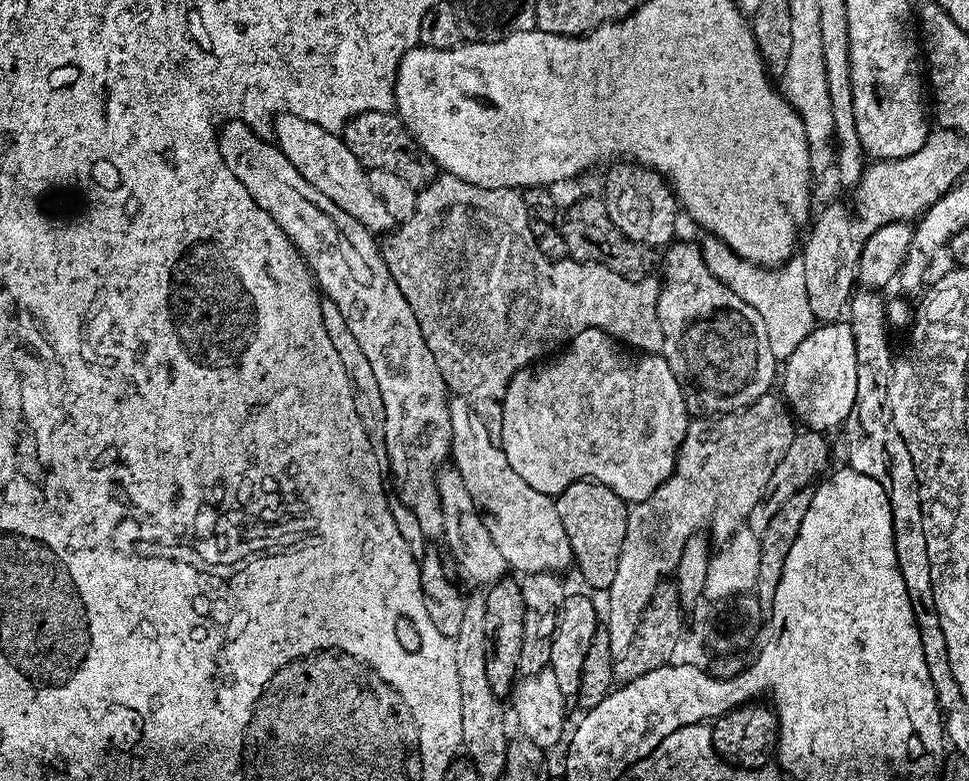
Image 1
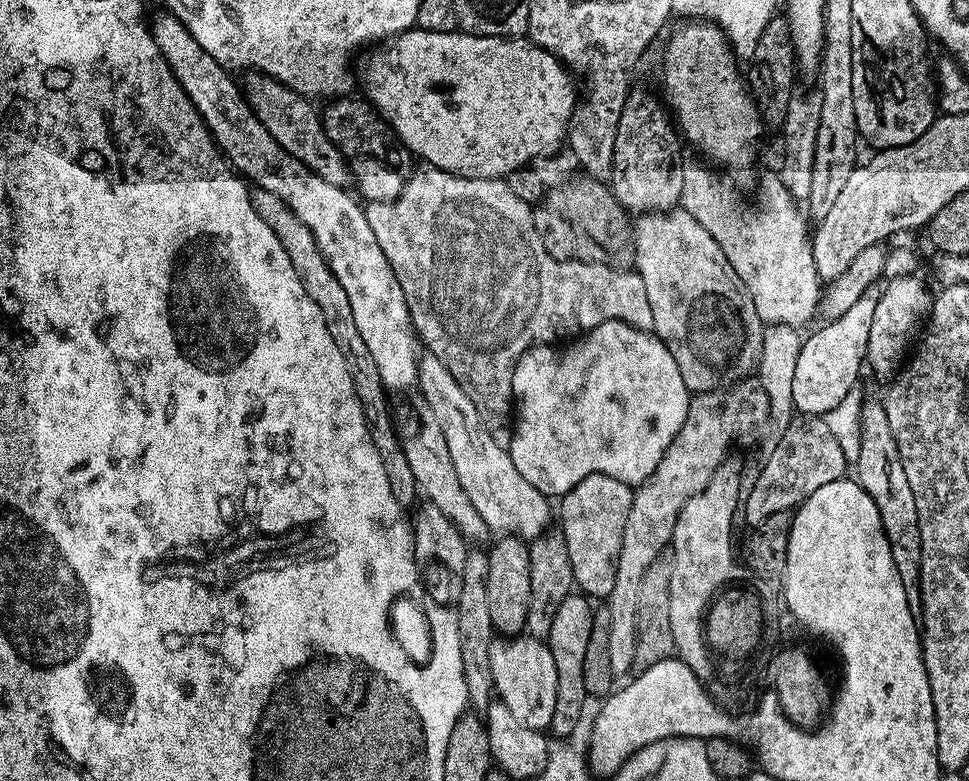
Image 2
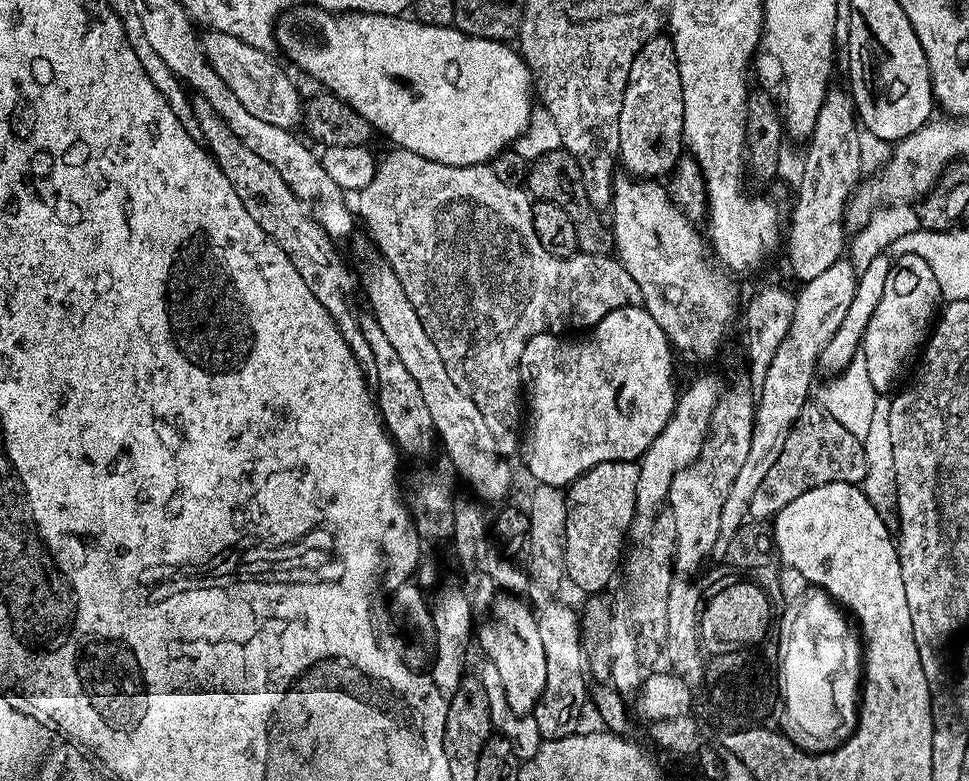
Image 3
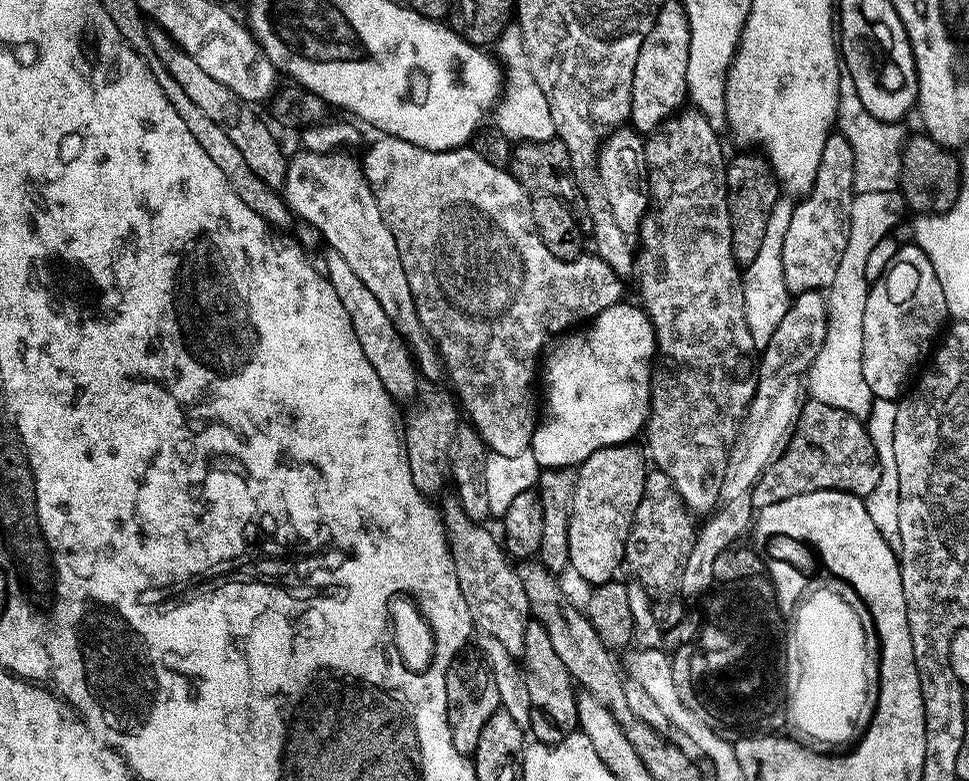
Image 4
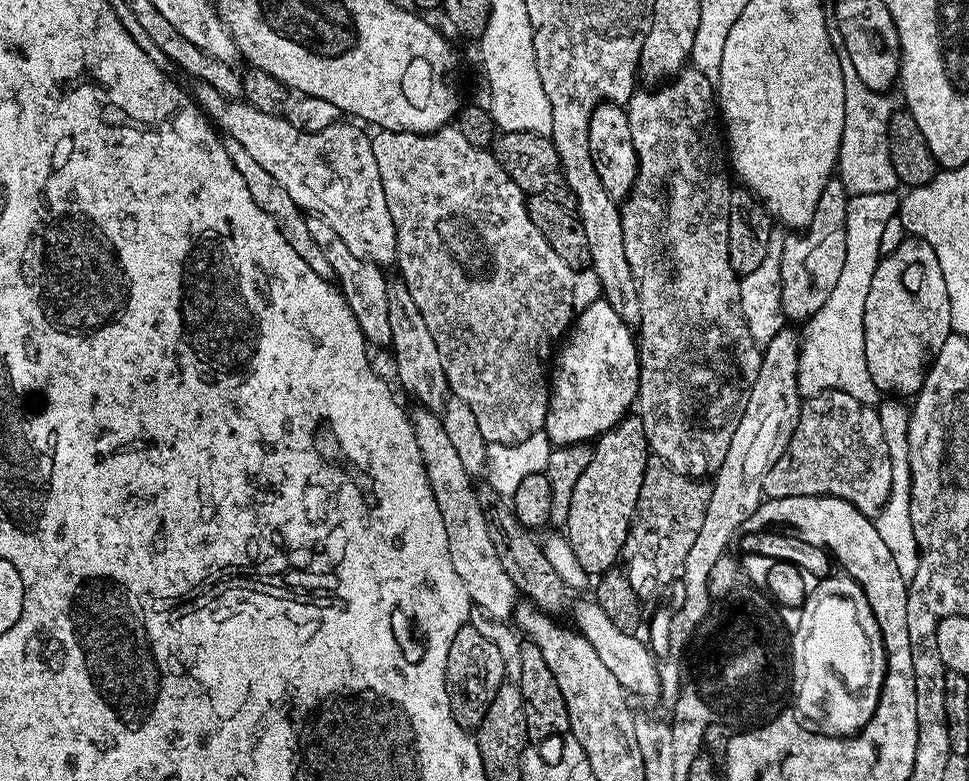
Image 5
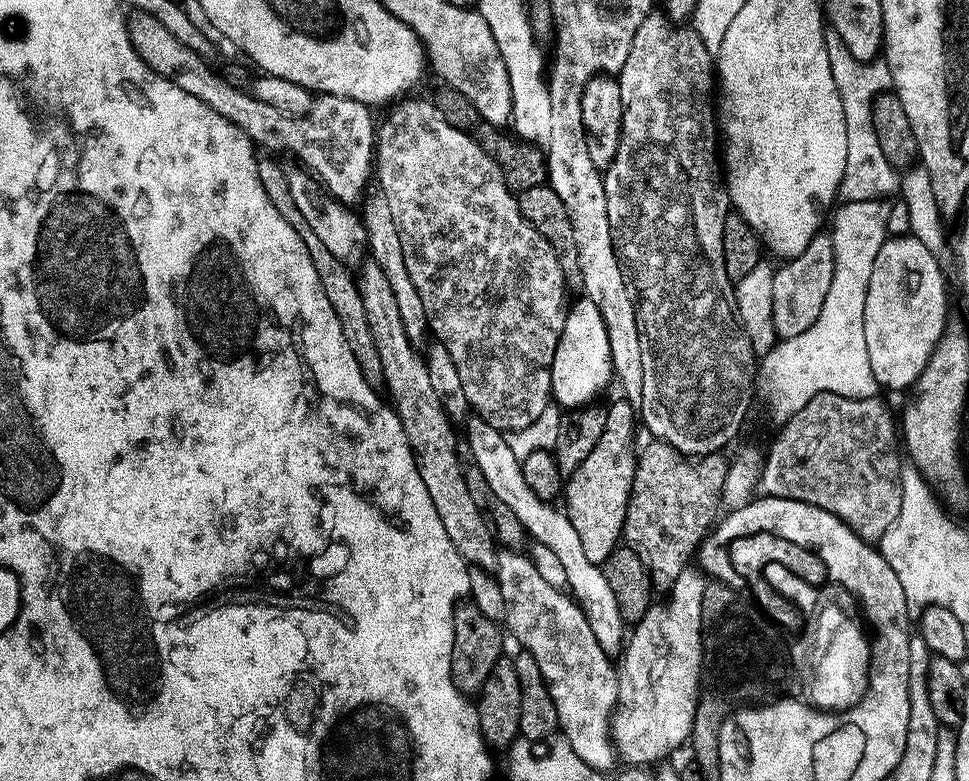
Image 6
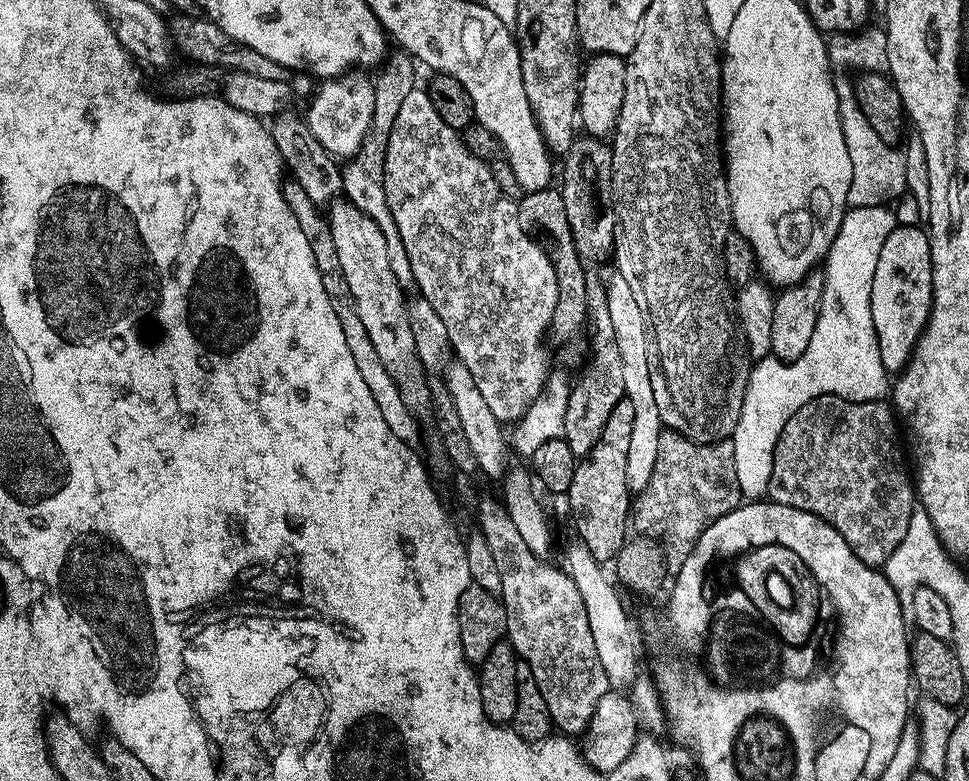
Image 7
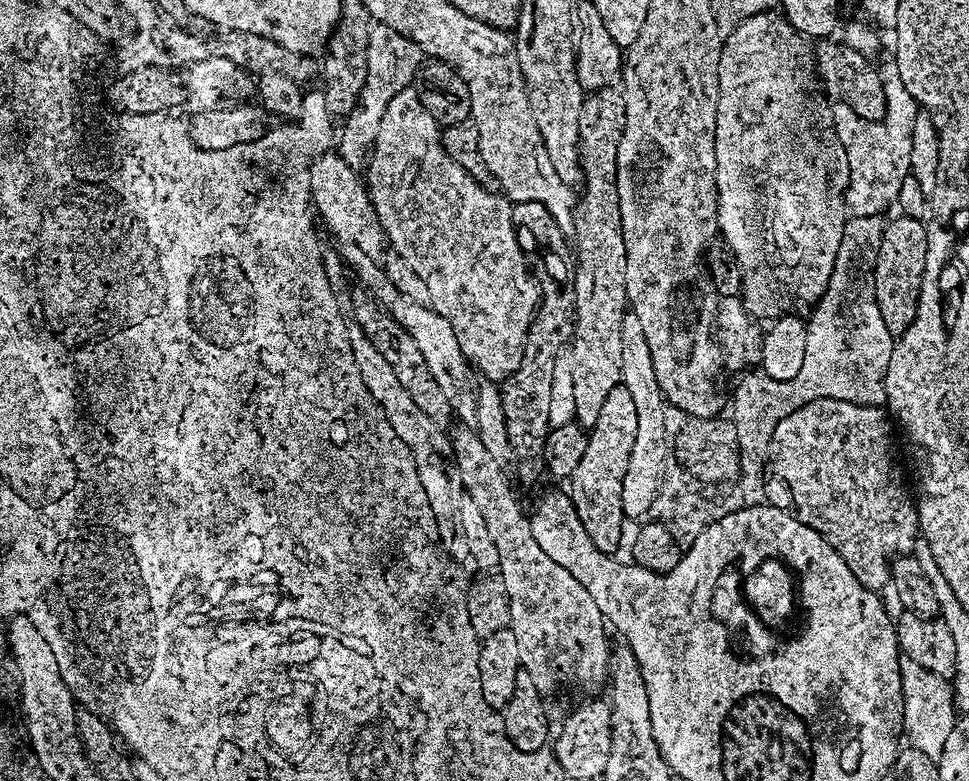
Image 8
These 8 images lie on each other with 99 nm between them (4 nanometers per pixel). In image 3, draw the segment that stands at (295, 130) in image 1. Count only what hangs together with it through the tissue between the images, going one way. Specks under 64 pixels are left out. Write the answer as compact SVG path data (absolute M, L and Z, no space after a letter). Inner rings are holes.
M208 30L205 33L202 43L208 64L214 66L218 78L222 78L222 82L226 82L230 90L234 90L238 102L242 102L242 106L246 106L251 115L256 115L262 122L289 130L301 125L302 96L300 100L300 92L296 89L295 82L284 73L285 65L279 59L276 61L275 55L258 50L250 46L247 40L239 40L238 37L222 31Z

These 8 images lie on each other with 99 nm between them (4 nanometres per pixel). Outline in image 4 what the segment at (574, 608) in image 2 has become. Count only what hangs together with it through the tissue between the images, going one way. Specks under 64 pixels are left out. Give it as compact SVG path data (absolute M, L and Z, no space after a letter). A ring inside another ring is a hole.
M532 618L529 619L524 635L522 653L522 675L526 682L526 694L530 694L530 732L541 740L541 745L554 746L562 742L562 738L578 728L578 706L576 705L577 689L574 679L566 670L562 658L554 651L550 642L550 634L546 634L546 626Z

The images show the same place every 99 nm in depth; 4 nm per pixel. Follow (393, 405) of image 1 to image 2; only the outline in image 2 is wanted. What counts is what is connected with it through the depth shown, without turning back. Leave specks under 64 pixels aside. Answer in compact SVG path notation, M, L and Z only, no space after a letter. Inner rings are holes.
M163 15L151 17L154 42L174 78L203 118L223 159L245 181L253 180L256 188L277 196L308 227L310 234L314 234L322 258L326 258L342 290L346 290L358 334L362 334L362 342L366 342L374 357L385 389L389 393L415 389L422 345L412 327L406 294L402 294L402 286L398 286L398 278L394 278L394 270L390 270L390 262L386 262L386 254L382 254L382 246L378 246L378 238L374 238L374 230L370 230L370 222L366 222L361 201L346 193L348 191L343 187L326 182L298 158L288 154L252 113L241 85L228 77L231 75L220 61L194 42L177 16Z

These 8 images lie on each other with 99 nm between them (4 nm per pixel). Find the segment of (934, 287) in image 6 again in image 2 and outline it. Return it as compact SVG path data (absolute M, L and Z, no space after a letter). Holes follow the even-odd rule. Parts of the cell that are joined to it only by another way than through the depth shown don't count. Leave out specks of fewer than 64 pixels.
M913 274L894 278L880 288L878 306L875 307L874 318L871 321L866 364L868 368L872 367L873 374L884 380L883 382L891 381L904 367L910 352L908 343L921 335L928 314L932 310L933 293L928 293L927 286L918 277L919 275Z

